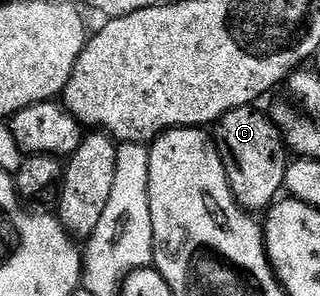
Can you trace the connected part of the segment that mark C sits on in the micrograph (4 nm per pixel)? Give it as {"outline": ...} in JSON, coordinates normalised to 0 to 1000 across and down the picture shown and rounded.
{"outline":[[[784,355],[719,372],[691,392],[669,429],[672,483],[703,547],[728,666],[756,703],[784,720],[822,716],[859,682],[891,635],[906,554],[881,446],[834,385],[828,392],[806,368]]]}

